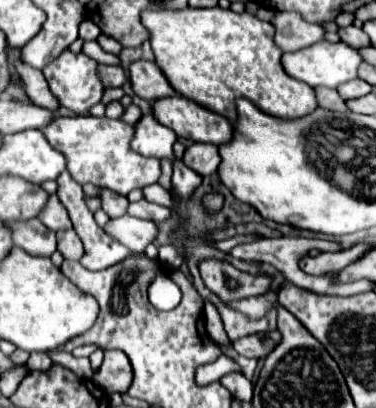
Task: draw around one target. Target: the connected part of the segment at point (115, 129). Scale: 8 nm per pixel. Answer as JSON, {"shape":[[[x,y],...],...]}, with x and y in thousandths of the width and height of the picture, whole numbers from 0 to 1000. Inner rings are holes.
{"shape":[[[191,284],[144,289],[144,299],[112,314],[112,324],[133,358],[181,387],[181,422],[213,456],[239,446],[335,480],[356,461],[388,461],[426,441],[426,392],[388,387],[346,363],[351,324],[362,324],[351,304],[330,304],[324,294],[293,289]]]}

